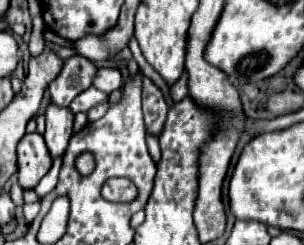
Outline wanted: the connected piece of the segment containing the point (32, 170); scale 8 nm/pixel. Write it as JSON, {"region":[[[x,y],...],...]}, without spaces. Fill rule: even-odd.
{"region":[[[27,133],[17,145],[19,183],[23,189],[33,189],[39,179],[51,169],[53,157],[47,153],[47,145],[39,133]]]}

